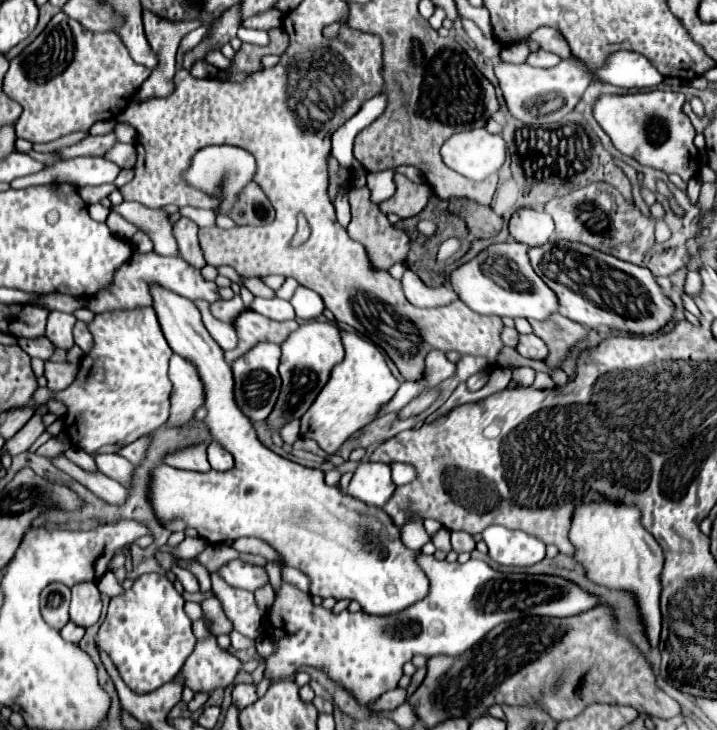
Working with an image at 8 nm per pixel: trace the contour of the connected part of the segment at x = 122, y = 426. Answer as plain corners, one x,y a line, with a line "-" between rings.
136,308
96,314
90,322
90,332
94,336
94,348
82,358
76,380
56,394
50,394
48,388
38,388
34,400
38,404
48,402
50,398
64,402
68,406
64,432
72,440
72,446
88,454
94,454
106,444
130,444
152,430
155,430
152,440
162,444
168,452
168,438
158,434
158,430
170,414
172,383
168,378
168,360
172,350
162,334
156,310

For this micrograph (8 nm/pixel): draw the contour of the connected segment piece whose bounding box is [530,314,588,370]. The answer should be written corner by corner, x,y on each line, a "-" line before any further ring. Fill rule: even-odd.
554,314
550,316
548,320
540,322
540,320
532,320
530,322
532,328
534,328
534,334
540,336
548,348
550,348
550,354
548,358
544,360
552,370
560,370
562,368
562,362
566,360
570,348
584,340
588,336
588,330
560,314

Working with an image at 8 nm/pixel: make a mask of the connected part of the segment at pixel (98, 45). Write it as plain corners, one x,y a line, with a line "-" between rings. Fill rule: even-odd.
60,12
50,20
50,24
34,42
26,46
24,52
10,62
10,70
6,72
4,92
8,98
16,100
22,106
22,116
14,124
16,136
30,140
32,144
52,142
66,134
88,130
94,122
114,120
126,110
126,106
130,104
130,100
148,76
150,68
140,66
130,58
128,48
116,32
88,32
76,20

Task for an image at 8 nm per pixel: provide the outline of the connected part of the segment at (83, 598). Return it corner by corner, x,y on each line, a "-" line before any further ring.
80,582
72,586
72,602
70,602
70,620
74,624
82,624
84,628
96,624
100,620
102,600
98,586
94,582

